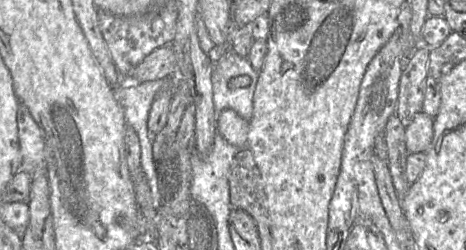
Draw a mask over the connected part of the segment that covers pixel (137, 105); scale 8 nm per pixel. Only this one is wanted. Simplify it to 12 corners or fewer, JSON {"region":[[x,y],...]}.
{"region":[[122,77],[114,87],[127,125],[136,131],[140,167],[158,210],[148,115],[167,79]]}

